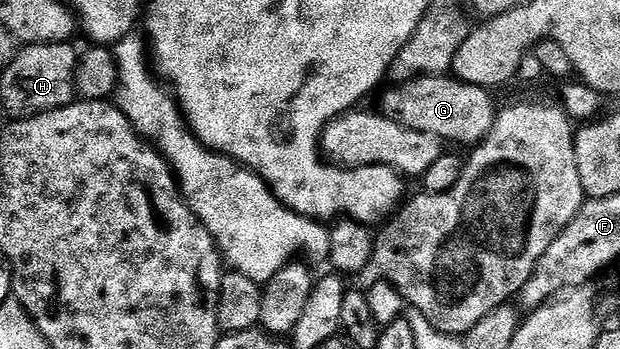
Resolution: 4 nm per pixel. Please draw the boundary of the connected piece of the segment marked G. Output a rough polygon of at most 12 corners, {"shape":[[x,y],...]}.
{"shape":[[446,75],[383,90],[381,114],[465,149],[494,128],[489,90]]}

